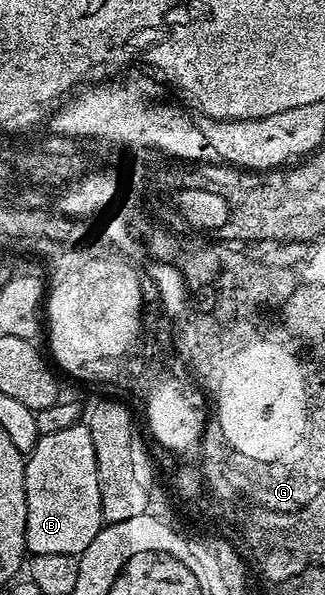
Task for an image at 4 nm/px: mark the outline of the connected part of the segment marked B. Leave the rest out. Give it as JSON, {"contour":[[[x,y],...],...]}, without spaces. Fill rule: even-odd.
{"contour":[[[80,422],[48,436],[40,435],[35,449],[26,457],[23,469],[28,553],[78,557],[105,526],[97,450],[90,427]]]}

